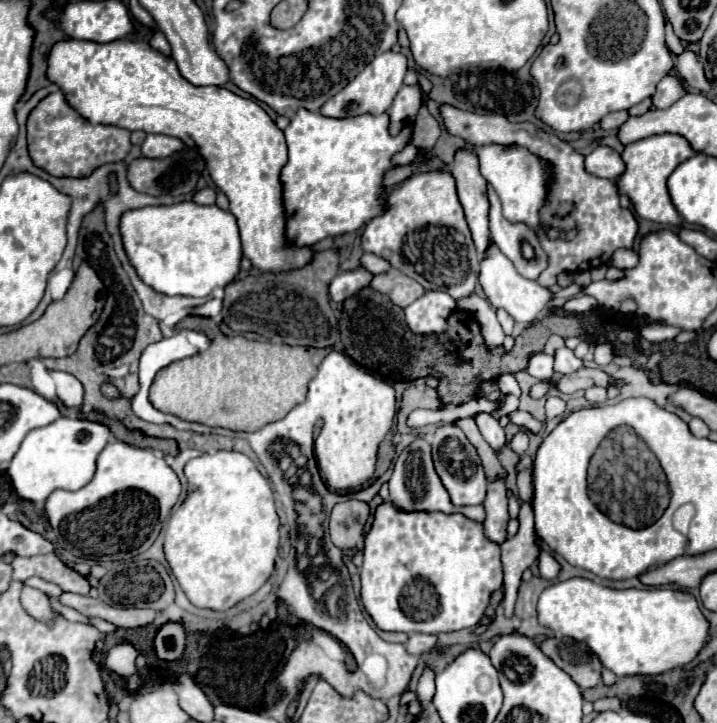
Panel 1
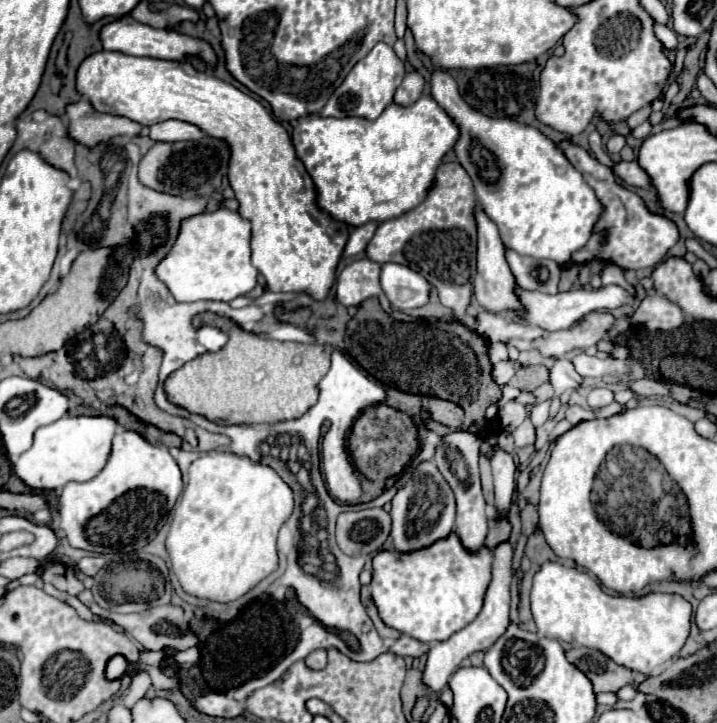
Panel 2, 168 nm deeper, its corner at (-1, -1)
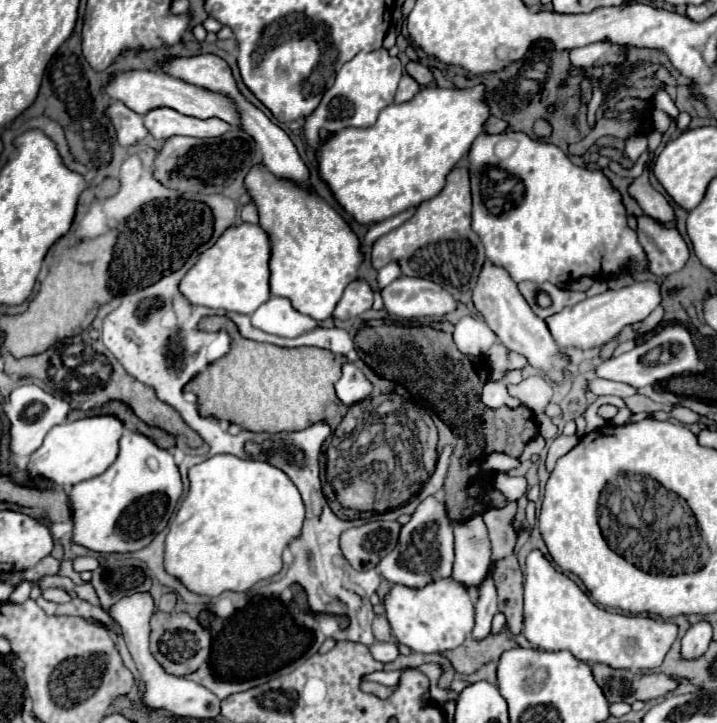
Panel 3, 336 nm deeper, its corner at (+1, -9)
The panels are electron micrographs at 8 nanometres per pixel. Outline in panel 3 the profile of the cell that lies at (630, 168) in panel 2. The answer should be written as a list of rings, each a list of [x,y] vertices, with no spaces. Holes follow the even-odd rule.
[[[647,175],[637,177],[637,179],[633,181],[633,185],[629,187],[629,193],[631,193],[631,197],[635,197],[635,199],[639,201],[641,209],[643,209],[649,217],[653,217],[655,221],[659,221],[659,223],[663,223],[663,225],[677,221],[673,207],[667,203],[667,199],[665,199],[661,193],[657,193],[657,191],[649,185]]]

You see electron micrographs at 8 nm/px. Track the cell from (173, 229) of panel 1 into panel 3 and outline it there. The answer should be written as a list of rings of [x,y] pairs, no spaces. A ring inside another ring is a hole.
[[[241,223],[237,227],[227,229],[223,237],[199,257],[195,267],[191,267],[183,277],[179,289],[193,305],[251,315],[257,311],[261,303],[265,303],[271,297],[269,259],[271,259],[269,235],[259,225]]]

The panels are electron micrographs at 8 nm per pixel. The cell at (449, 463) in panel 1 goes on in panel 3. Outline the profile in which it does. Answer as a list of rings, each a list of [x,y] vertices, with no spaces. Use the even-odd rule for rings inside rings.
[[[481,515],[465,523],[455,523],[455,565],[453,579],[475,593],[491,569],[491,547]]]

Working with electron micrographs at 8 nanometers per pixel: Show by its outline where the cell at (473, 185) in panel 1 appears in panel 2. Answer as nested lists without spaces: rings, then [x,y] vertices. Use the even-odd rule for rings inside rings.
[[[481,207],[475,209],[475,221],[477,221],[477,275],[473,281],[475,285],[473,295],[487,311],[515,313],[517,317],[521,311],[519,311],[519,301],[513,293],[515,277],[509,271],[509,265],[505,261],[505,245],[501,243],[501,237],[497,235],[497,225],[485,219],[485,211],[481,211]]]

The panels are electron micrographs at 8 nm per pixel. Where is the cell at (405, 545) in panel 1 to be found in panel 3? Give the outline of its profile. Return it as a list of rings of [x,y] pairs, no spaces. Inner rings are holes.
[[[437,579],[423,589],[393,585],[383,603],[395,637],[417,653],[443,653],[455,649],[473,631],[473,597],[453,579]]]

